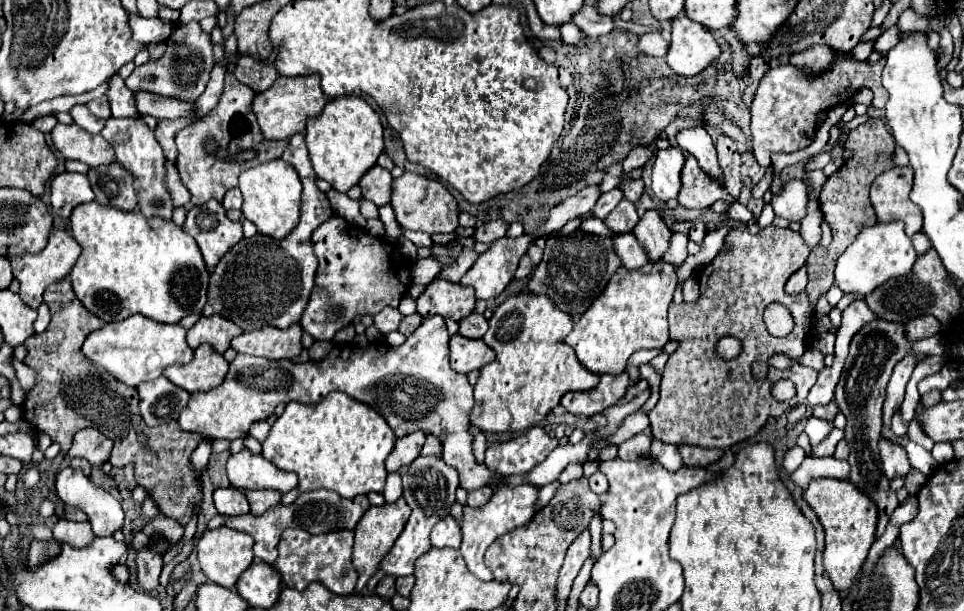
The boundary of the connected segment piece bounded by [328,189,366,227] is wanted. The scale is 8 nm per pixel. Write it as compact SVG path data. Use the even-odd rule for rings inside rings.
M330 189L328 191L328 199L330 199L330 205L332 205L332 209L338 213L338 215L342 215L344 219L348 219L350 223L354 223L354 225L358 225L358 227L364 227L366 225L366 219L360 215L360 201L354 201L354 199L350 199L348 195L344 195L344 193L338 193L338 191L334 191L334 189Z

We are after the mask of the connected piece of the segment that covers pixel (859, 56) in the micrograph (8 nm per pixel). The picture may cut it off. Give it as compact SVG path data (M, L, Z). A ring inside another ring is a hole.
M866 41L866 43L858 43L848 55L854 59L854 61L866 61L868 55L872 53L872 45L874 41Z

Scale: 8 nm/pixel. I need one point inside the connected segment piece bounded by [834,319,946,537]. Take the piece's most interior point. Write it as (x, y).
(877, 347)

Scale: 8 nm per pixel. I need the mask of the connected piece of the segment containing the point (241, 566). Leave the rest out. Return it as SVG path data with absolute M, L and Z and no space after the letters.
M228 527L206 531L196 545L204 575L216 585L234 589L240 575L254 561L252 545L254 539L250 535Z

